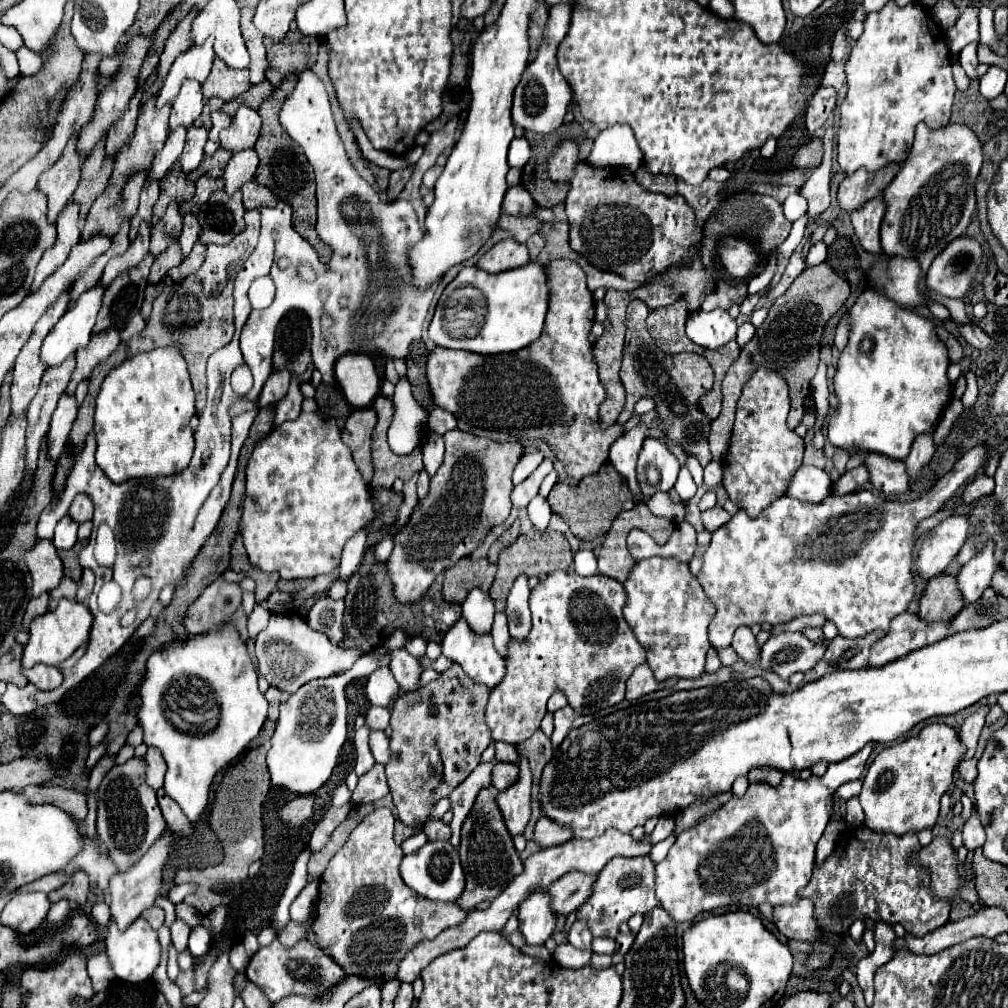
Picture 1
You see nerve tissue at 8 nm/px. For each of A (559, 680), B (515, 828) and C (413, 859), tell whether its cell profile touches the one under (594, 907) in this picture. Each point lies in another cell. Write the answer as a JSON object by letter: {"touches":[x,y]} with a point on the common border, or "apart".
{"A":"apart","B":"apart","C":"apart"}

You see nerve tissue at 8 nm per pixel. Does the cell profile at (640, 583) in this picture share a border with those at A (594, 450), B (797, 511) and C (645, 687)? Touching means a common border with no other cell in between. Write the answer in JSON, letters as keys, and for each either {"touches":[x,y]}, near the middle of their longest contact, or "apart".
{"A":"apart","B":{"touches":[709,602]},"C":{"touches":[653,673]}}

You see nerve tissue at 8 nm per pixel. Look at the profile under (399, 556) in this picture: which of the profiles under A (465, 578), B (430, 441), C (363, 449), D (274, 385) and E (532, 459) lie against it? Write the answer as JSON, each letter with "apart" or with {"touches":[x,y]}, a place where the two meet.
{"A":{"touches":[455,563]},"B":{"touches":[443,457]},"C":"apart","D":"apart","E":{"touches":[515,467]}}

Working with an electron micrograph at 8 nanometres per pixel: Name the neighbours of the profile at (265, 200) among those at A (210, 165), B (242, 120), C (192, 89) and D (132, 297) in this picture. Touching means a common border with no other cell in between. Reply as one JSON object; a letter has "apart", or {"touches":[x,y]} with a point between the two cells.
{"A":"apart","B":"apart","C":"apart","D":"apart"}

